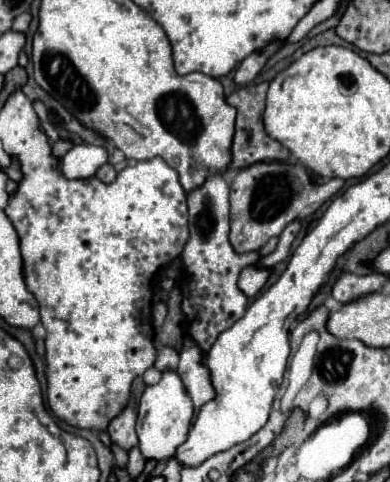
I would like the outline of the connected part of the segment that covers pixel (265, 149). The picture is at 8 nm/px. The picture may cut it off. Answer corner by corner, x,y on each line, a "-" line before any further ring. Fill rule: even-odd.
259,83
259,85
239,87
227,97
227,103
237,109
235,135
233,135
233,143
231,143
231,165
227,167
227,171
243,169
243,167
249,167
251,163
285,163
291,159
291,153
279,141
271,139
263,129
265,91
267,91
267,83

